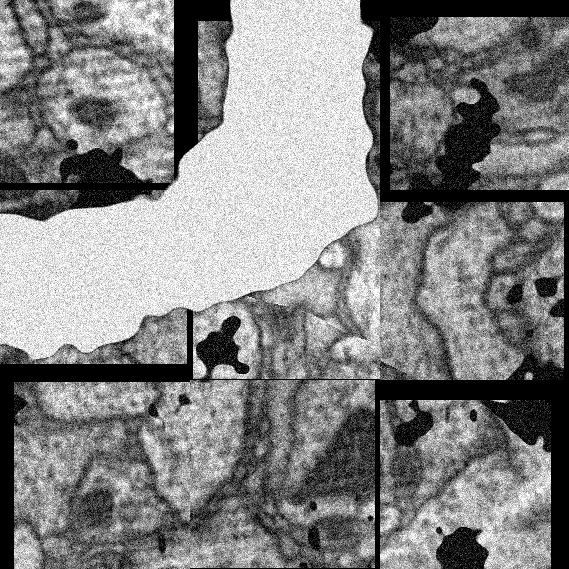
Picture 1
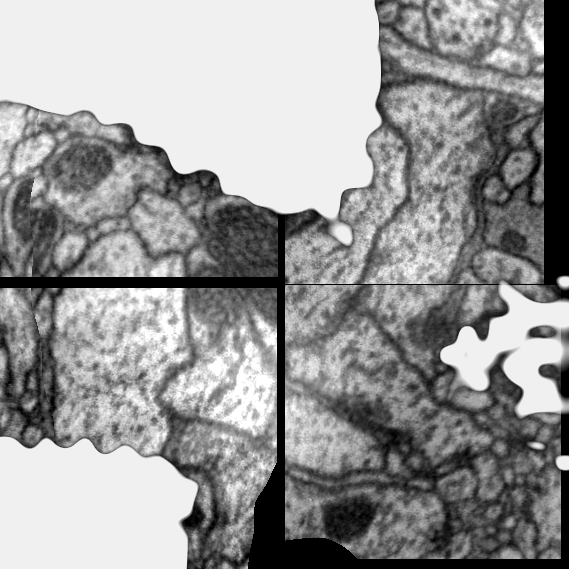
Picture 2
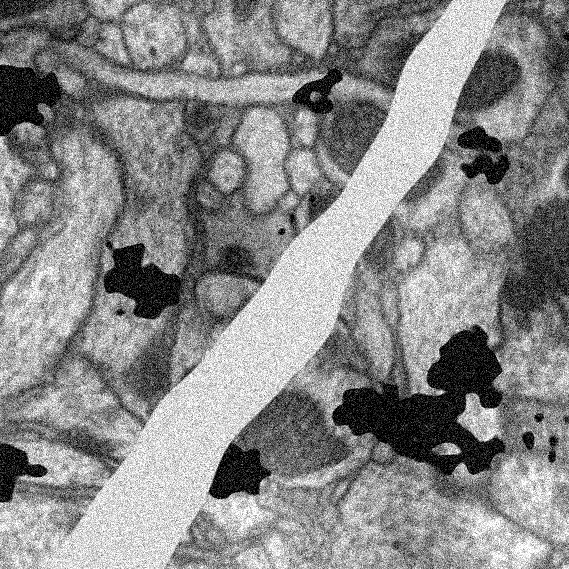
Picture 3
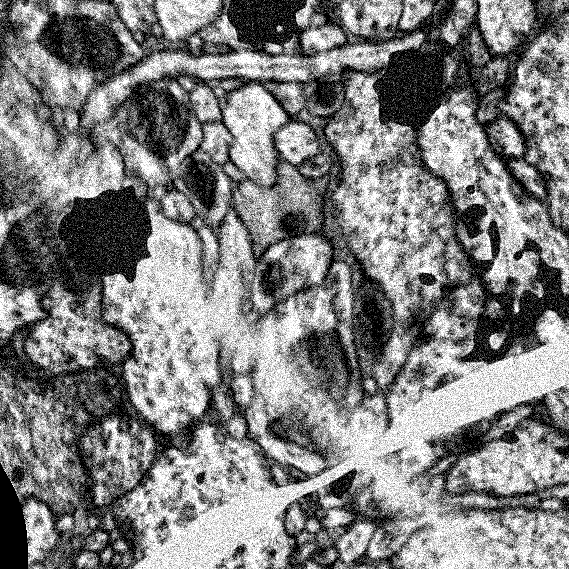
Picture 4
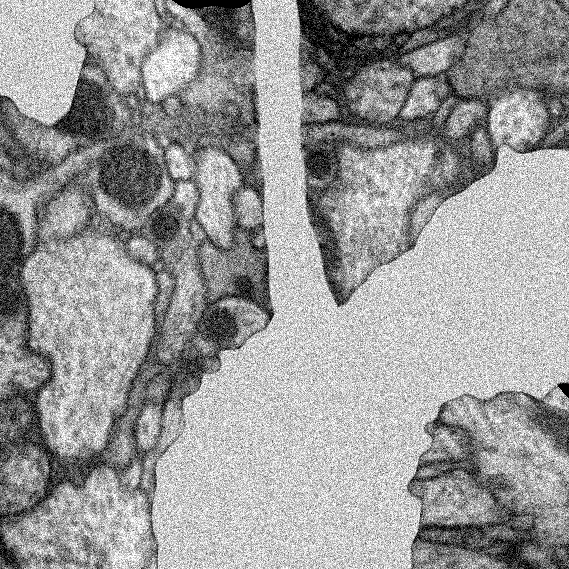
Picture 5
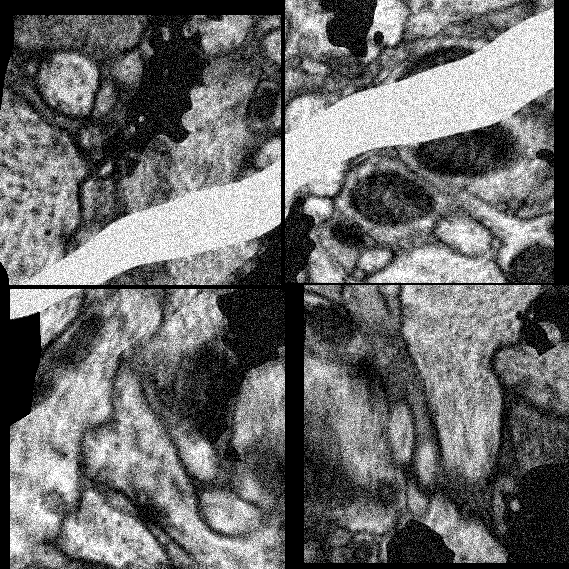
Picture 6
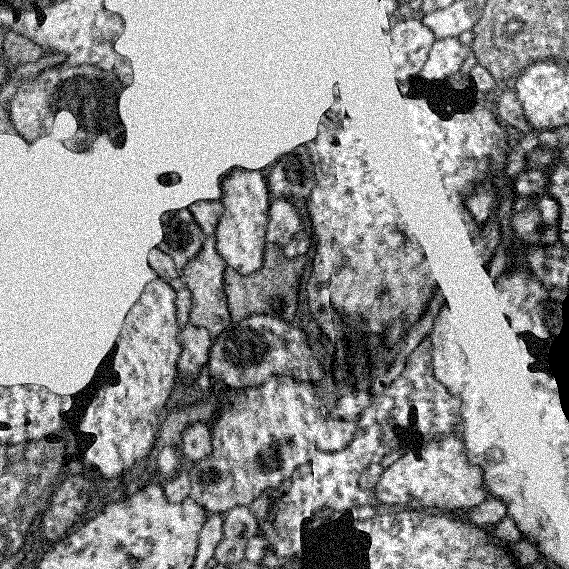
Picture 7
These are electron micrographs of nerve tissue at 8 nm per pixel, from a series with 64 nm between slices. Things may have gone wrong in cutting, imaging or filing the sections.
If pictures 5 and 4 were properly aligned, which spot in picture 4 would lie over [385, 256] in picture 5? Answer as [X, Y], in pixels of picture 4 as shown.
[395, 164]

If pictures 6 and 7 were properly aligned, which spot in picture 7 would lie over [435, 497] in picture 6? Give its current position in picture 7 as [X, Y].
[157, 486]

